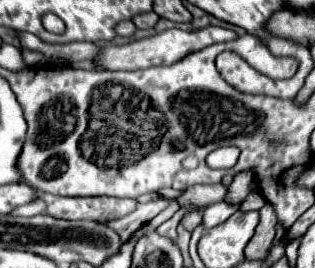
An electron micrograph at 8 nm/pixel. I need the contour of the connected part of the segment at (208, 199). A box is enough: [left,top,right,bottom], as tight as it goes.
[177,185,227,207]

